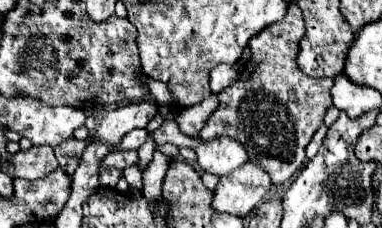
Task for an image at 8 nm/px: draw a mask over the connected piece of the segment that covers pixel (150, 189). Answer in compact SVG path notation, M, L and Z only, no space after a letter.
M154 152L154 158L152 162L142 170L142 194L146 194L146 200L154 200L154 204L160 200L162 196L162 180L164 180L164 174L168 170L168 158L162 154L162 152Z

